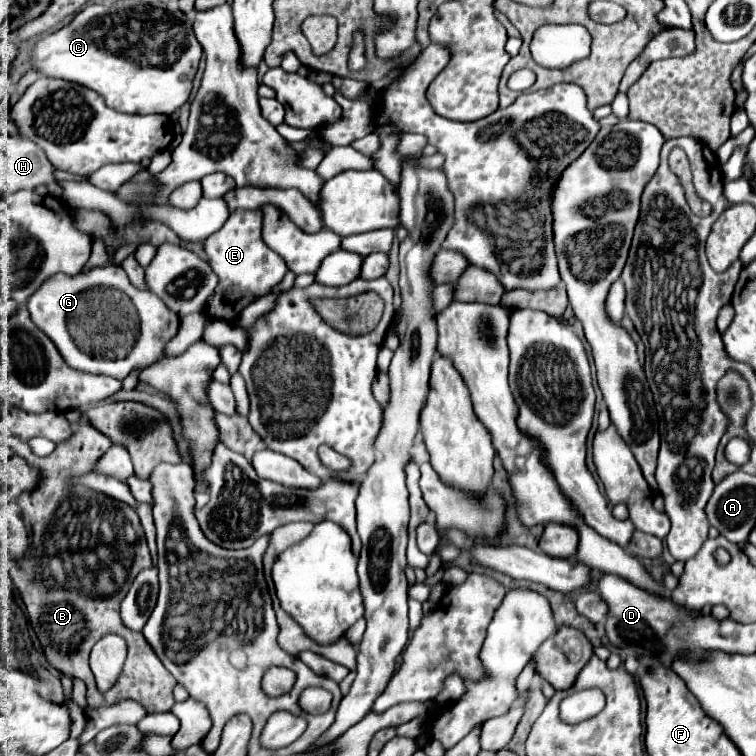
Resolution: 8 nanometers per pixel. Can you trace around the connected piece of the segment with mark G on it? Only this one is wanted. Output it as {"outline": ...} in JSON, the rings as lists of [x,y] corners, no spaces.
{"outline":[[[109,264],[77,276],[51,276],[27,302],[31,320],[43,330],[65,362],[81,372],[123,380],[133,368],[145,368],[163,356],[163,344],[179,330],[179,316],[153,292],[135,288],[121,266]]]}

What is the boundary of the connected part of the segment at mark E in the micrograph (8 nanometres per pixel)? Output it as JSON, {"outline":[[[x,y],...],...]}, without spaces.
{"outline":[[[235,210],[225,226],[213,232],[205,240],[205,252],[209,256],[209,264],[213,272],[219,276],[219,286],[215,288],[213,302],[209,302],[207,312],[215,318],[225,318],[229,322],[237,320],[243,306],[251,304],[259,296],[267,294],[287,272],[285,260],[267,248],[261,238],[263,214],[261,210]]]}

